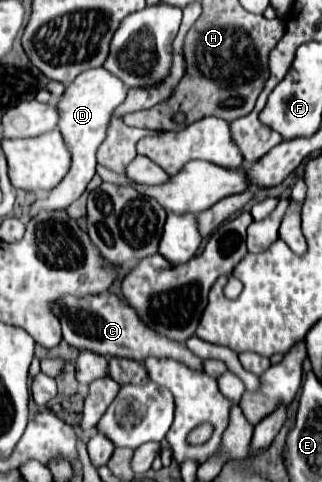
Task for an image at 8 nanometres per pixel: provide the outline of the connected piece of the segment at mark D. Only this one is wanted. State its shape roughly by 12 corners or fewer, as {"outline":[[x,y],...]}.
{"outline":[[105,68],[65,88],[57,126],[71,168],[47,198],[65,210],[95,176],[97,146],[127,88]]}

